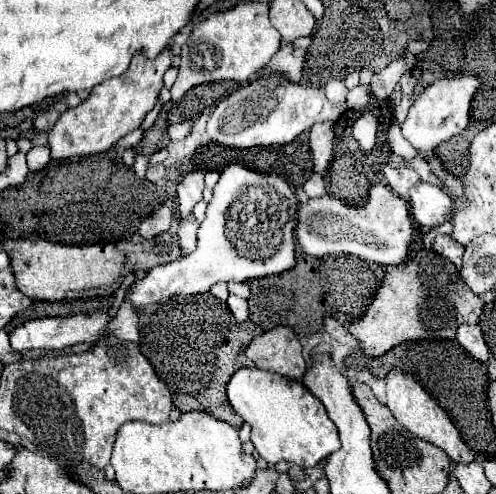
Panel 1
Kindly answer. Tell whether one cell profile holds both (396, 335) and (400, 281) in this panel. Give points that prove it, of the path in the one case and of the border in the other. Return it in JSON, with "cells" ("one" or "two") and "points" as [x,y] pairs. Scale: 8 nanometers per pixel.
{"cells":"one","points":[[397,308]]}

